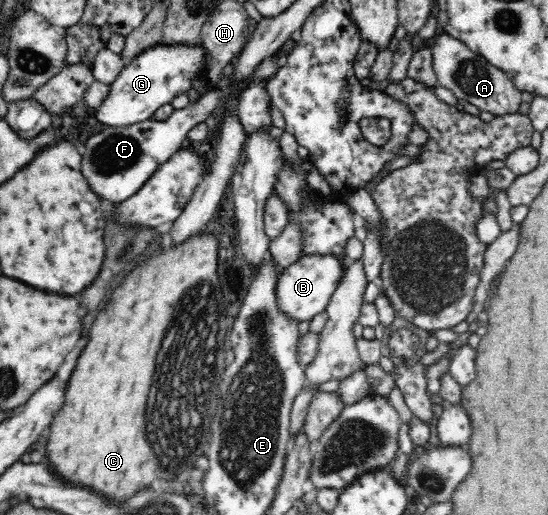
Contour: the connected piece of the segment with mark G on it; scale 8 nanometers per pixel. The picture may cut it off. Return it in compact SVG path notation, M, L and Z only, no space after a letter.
M160 46L146 48L141 55L124 68L111 83L106 99L92 112L98 122L106 127L128 127L150 120L160 107L191 90L196 71L205 63L202 46Z

